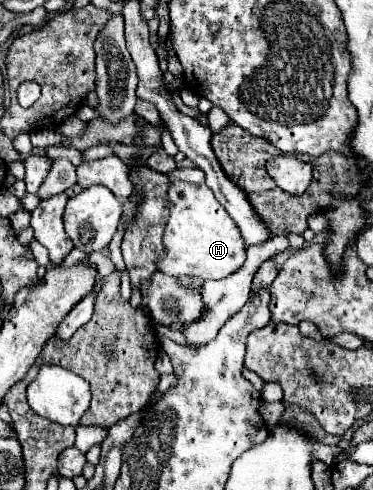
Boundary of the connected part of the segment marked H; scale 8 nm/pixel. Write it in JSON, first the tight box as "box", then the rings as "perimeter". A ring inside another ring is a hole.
{"box":[156,182,246,280],"perimeter":[[[170,182],[168,188],[170,218],[164,230],[164,258],[156,260],[156,268],[170,276],[196,276],[200,280],[222,280],[242,268],[246,260],[246,244],[222,204],[214,198],[206,184]]]}

